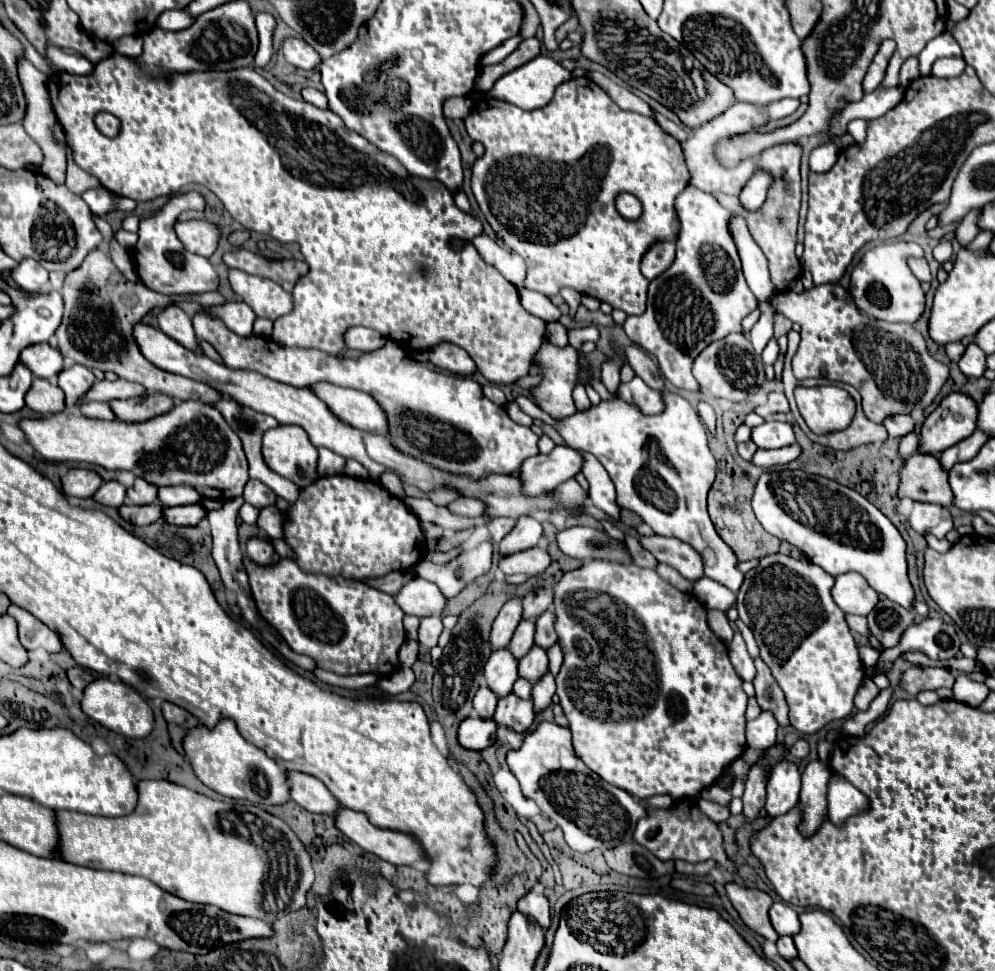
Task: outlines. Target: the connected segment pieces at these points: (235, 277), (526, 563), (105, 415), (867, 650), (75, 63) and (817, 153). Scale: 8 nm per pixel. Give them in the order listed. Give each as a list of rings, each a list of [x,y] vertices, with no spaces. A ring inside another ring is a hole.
[[[239,269],[229,271],[229,281],[233,291],[237,291],[243,301],[255,311],[257,317],[277,319],[293,311],[293,297],[281,285],[271,279],[243,273]]]
[[[539,547],[507,555],[499,561],[499,569],[505,575],[523,573],[523,575],[529,575],[529,577],[541,575],[549,565],[551,565],[551,555],[545,549],[539,549]]]
[[[93,401],[93,403],[81,403],[81,413],[85,415],[85,417],[91,417],[91,419],[113,419],[115,415],[111,413],[111,409],[109,409],[109,405],[107,403],[99,403],[99,401]]]
[[[861,647],[859,653],[861,653],[861,661],[863,661],[865,667],[873,667],[879,659],[879,651],[873,649],[873,647]]]
[[[55,45],[47,47],[47,57],[57,67],[57,71],[67,71],[67,73],[75,73],[75,75],[87,75],[93,69],[93,63],[87,61],[83,55],[67,53],[61,47],[55,49]]]
[[[825,143],[817,149],[813,149],[813,153],[809,157],[811,171],[817,171],[817,173],[825,173],[827,169],[831,169],[831,165],[835,165],[835,161],[837,161],[837,149],[833,143]]]

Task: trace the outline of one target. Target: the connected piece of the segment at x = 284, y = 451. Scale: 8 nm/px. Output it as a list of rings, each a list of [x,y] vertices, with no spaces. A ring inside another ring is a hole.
[[[277,425],[269,429],[263,435],[263,457],[275,473],[299,487],[317,479],[317,447],[311,445],[305,429],[299,425]],[[297,469],[303,469],[303,479],[297,477]]]

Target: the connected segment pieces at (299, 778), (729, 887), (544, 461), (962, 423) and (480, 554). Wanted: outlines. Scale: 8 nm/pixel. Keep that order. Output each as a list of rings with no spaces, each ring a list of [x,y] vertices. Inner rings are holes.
[[[287,773],[287,775],[291,781],[291,797],[303,809],[311,813],[327,813],[327,815],[335,815],[339,811],[341,807],[339,801],[331,797],[327,787],[319,779],[305,773]]]
[[[725,883],[725,891],[727,891],[733,907],[737,909],[737,913],[741,915],[741,919],[745,921],[745,925],[749,929],[763,935],[769,941],[777,941],[779,935],[771,927],[769,915],[767,915],[773,899],[765,891],[741,887],[737,883]]]
[[[557,445],[547,455],[535,455],[523,461],[521,475],[527,481],[527,493],[543,493],[543,489],[555,489],[567,479],[573,479],[583,469],[583,455],[567,445]]]
[[[963,393],[947,395],[921,425],[919,453],[939,455],[975,431],[977,405]]]
[[[483,541],[473,549],[463,549],[449,563],[433,563],[429,559],[423,559],[417,565],[417,577],[437,583],[443,595],[451,599],[475,579],[487,575],[491,563],[493,563],[493,543]]]

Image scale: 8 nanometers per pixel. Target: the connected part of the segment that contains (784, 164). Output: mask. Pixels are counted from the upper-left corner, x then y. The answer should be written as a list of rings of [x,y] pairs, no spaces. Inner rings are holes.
[[[789,141],[789,143],[773,145],[759,155],[759,159],[757,159],[759,171],[769,173],[773,181],[767,191],[767,201],[763,203],[763,207],[755,213],[745,213],[753,239],[757,241],[757,245],[763,249],[763,253],[769,259],[771,283],[777,287],[777,291],[789,289],[791,283],[801,277],[801,263],[795,255],[801,208],[801,153],[803,153],[801,145]]]

